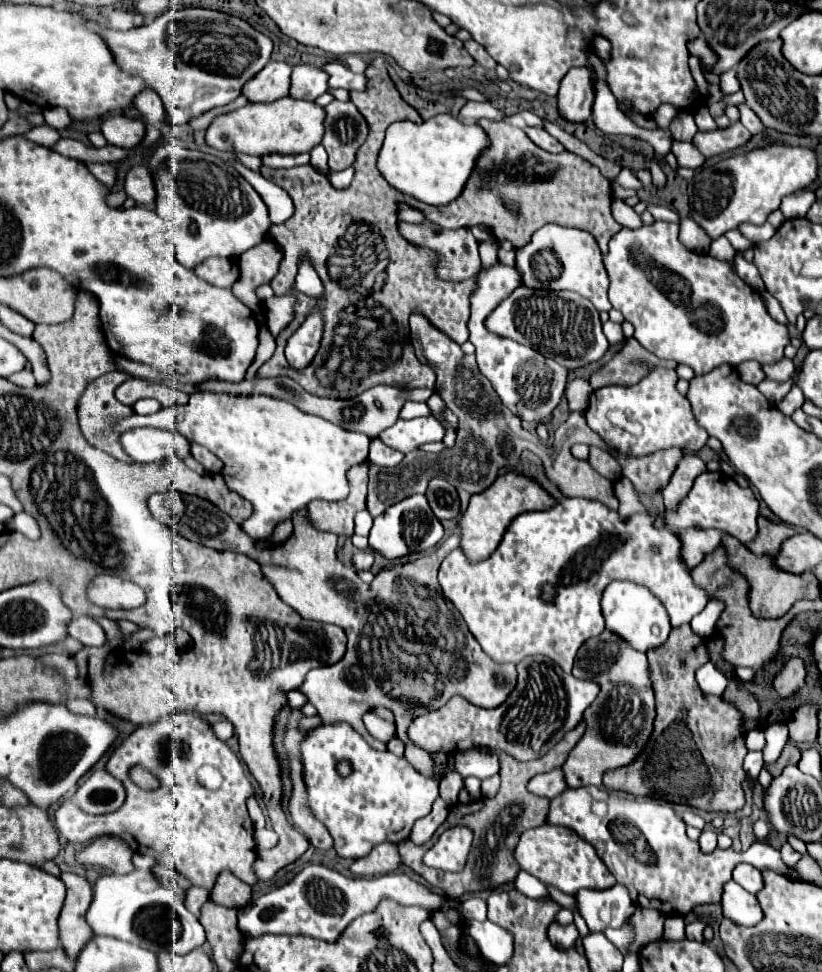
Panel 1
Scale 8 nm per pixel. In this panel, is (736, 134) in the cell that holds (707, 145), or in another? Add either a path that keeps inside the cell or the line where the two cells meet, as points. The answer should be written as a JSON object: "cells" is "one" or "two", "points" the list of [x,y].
{"cells":"one","points":[[723,142]]}

